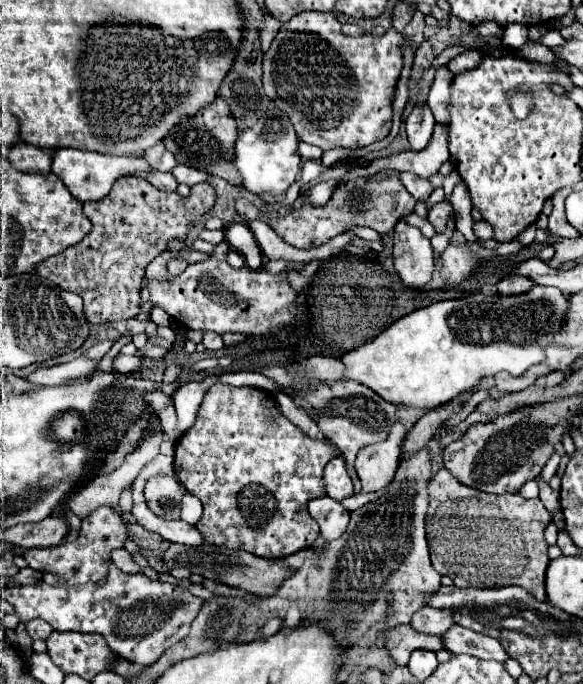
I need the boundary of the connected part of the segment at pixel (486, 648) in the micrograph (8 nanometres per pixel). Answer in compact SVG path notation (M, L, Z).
M453 625L453 629L449 629L449 633L443 635L443 641L445 641L445 649L455 655L463 653L463 655L473 655L477 659L493 659L501 663L509 659L505 649L493 637L475 633L459 625Z

